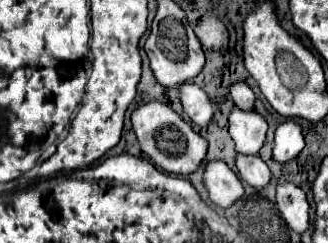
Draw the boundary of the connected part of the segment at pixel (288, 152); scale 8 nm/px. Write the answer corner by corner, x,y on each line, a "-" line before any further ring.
293,119
283,121
275,131
275,147
273,147
275,159
281,163
291,161
301,153
303,147
305,147
305,141
303,141
301,125

